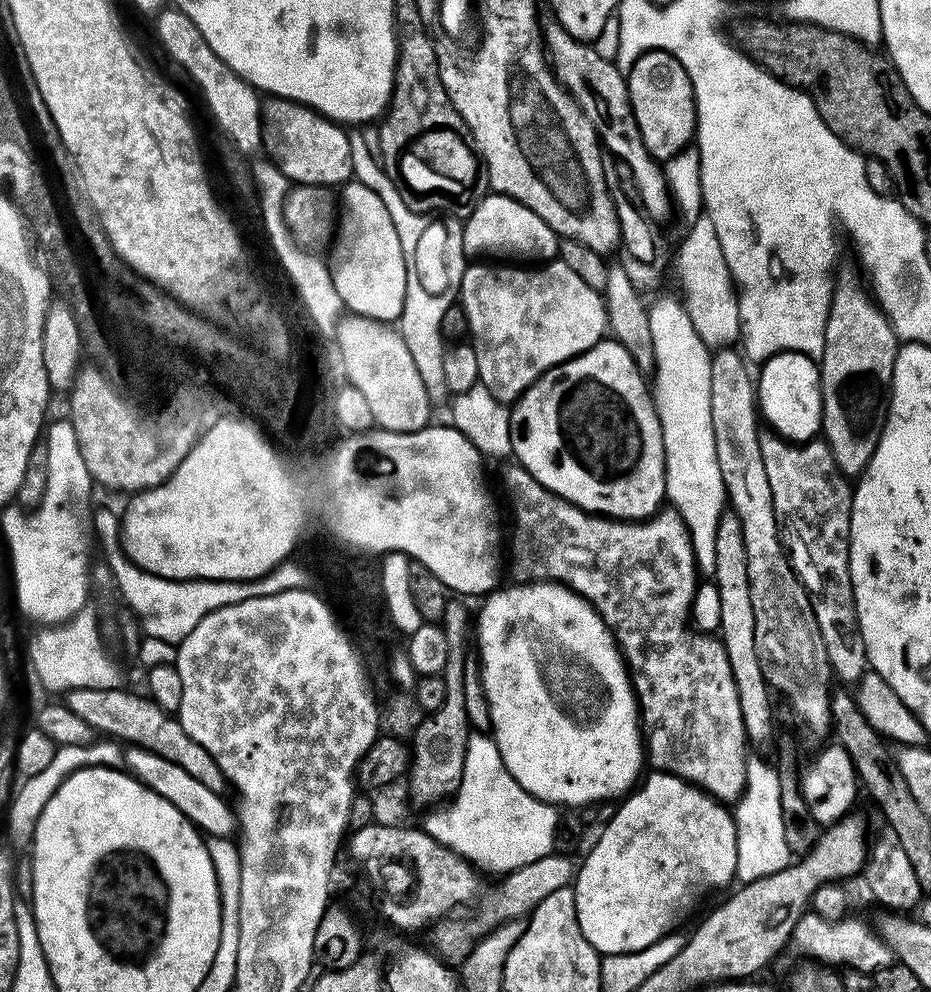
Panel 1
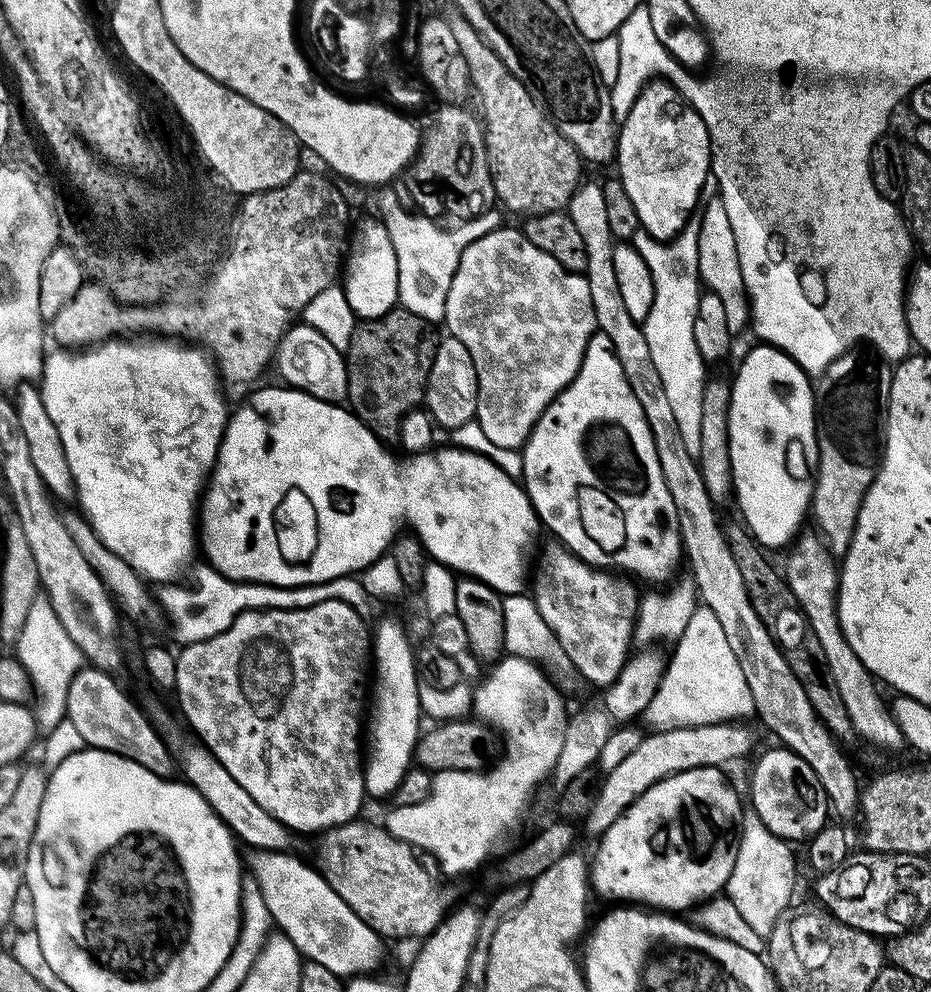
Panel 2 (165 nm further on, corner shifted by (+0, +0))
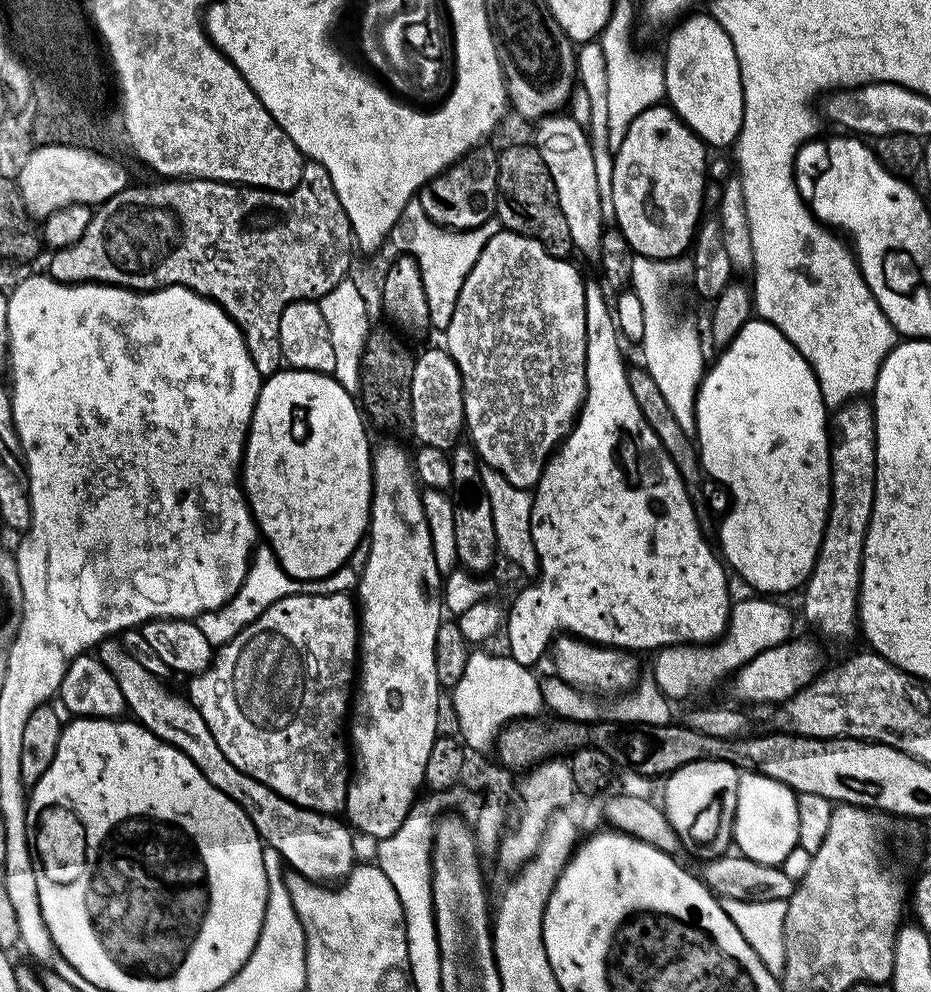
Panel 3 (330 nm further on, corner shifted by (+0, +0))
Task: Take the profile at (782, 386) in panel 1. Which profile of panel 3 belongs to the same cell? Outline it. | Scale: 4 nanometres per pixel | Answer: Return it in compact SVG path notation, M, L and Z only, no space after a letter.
M753 318L749 320L728 347L719 353L716 361L711 361L710 367L705 371L700 388L696 392L696 430L694 443L700 454L700 466L704 470L705 477L717 480L720 484L728 487L732 495L732 509L728 517L720 524L720 548L727 567L733 573L737 572L746 583L760 594L774 594L770 592L792 592L801 587L812 573L812 567L816 561L816 555L822 542L824 527L828 521L828 511L832 501L832 450L830 447L830 412L824 403L820 387L816 381L814 370L798 354L798 350L788 339L767 320Z

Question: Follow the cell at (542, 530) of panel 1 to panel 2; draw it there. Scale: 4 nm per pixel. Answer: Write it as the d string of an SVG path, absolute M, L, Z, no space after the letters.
M551 543L539 549L540 561L536 564L536 573L530 576L531 600L566 650L581 681L589 680L600 690L607 689L630 657L628 647L634 644L633 628L641 597L631 579L603 568L594 568L582 562L563 544Z

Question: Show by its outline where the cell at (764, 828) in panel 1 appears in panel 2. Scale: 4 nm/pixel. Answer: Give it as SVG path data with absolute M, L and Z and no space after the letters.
M747 813L744 820L743 842L725 891L750 928L758 935L766 936L792 900L796 884L796 864L789 850L791 847L757 821L755 813Z

